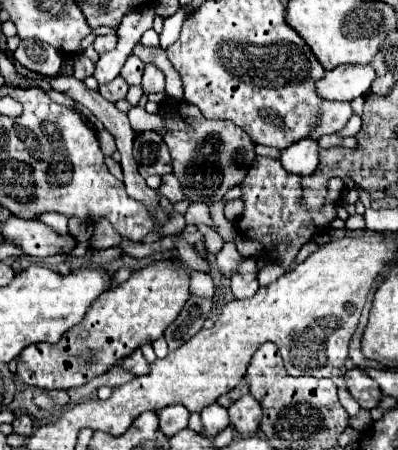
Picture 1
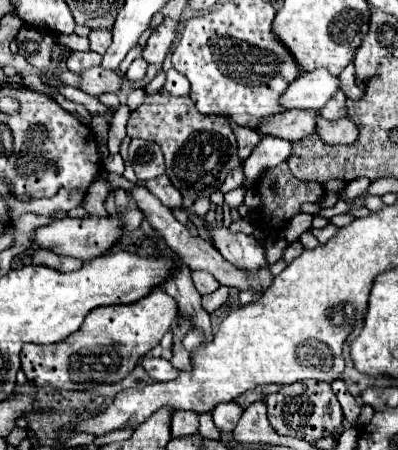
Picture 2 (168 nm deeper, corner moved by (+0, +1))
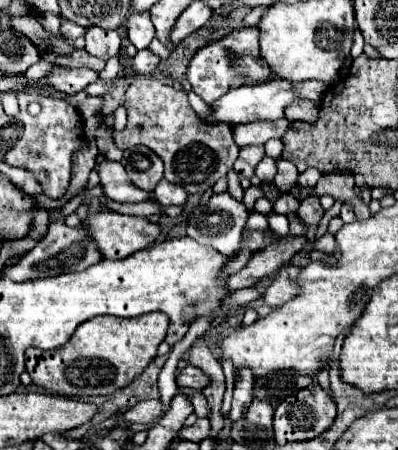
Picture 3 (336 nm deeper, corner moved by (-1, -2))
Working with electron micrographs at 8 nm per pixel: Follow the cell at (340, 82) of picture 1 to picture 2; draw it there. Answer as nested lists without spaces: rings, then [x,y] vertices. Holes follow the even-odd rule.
[[[314,69],[290,83],[282,95],[282,105],[286,109],[322,109],[340,89],[340,77],[334,77],[328,69]]]

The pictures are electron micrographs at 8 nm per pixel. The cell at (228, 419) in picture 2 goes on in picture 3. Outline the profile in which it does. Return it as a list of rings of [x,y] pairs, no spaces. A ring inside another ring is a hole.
[[[239,368],[237,372],[237,380],[235,380],[235,392],[233,392],[233,406],[229,412],[229,418],[235,422],[239,420],[239,416],[243,416],[253,400],[253,384],[255,384],[255,376],[251,372],[251,368]]]

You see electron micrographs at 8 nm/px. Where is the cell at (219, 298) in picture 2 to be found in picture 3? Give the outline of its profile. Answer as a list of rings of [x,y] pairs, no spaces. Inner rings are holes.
[[[289,238],[277,248],[267,248],[265,252],[259,252],[259,256],[253,256],[243,270],[233,274],[229,278],[229,290],[241,290],[247,286],[253,286],[259,278],[275,272],[281,264],[287,264],[295,252],[307,242],[307,238]]]

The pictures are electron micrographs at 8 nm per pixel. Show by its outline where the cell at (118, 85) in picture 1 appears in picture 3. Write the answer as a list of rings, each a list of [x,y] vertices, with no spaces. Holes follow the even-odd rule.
[[[53,66],[47,76],[47,84],[53,86],[59,92],[65,94],[77,94],[81,92],[87,84],[99,80],[99,74],[89,70],[89,68],[63,68],[63,66]]]

